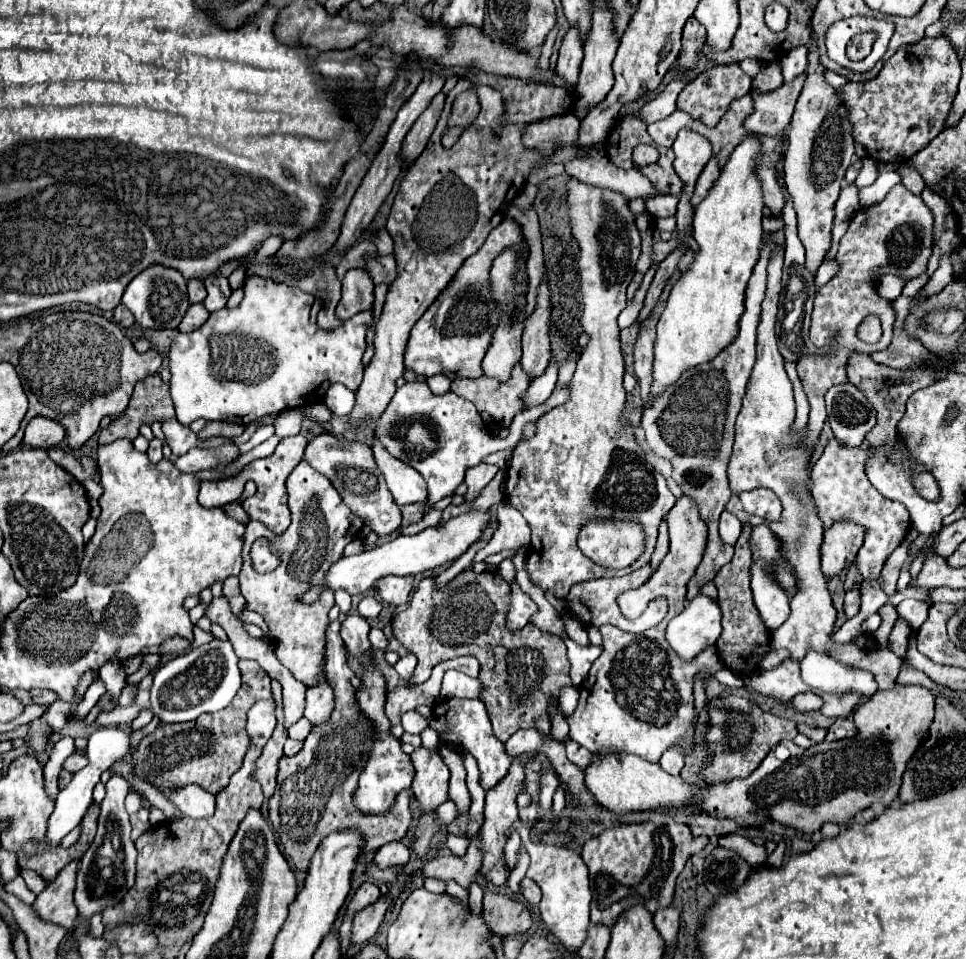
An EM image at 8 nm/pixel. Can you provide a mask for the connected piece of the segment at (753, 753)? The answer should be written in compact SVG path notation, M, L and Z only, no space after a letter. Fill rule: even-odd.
M724 697L724 699L712 699L710 701L710 725L720 727L720 731L714 735L706 735L708 749L712 749L710 763L702 767L704 781L714 785L718 781L728 781L736 777L748 777L768 755L772 747L776 747L784 739L794 739L798 735L796 723L790 719L772 717L770 713L764 713L754 703L750 703L744 697Z

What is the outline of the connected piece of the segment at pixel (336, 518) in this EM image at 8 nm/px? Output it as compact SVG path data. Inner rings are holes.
M304 459L298 463L298 467L290 473L288 481L286 481L286 487L288 487L288 505L290 505L290 511L292 511L292 523L290 527L286 529L286 533L278 539L278 537L272 537L274 533L268 531L264 525L260 525L258 521L250 521L246 525L246 533L244 533L244 547L242 547L242 571L240 571L240 589L242 589L242 595L246 597L246 607L250 611L256 611L264 617L270 633L274 635L272 637L272 645L274 645L274 653L276 657L280 659L280 663L284 667L288 667L292 671L292 675L302 681L306 687L314 687L320 683L320 679L324 677L326 683L328 677L326 677L326 671L324 671L324 647L326 647L326 627L328 627L328 611L334 607L334 593L330 589L324 589L320 593L320 597L314 601L314 603L304 603L300 601L300 597L316 587L316 585L324 585L324 579L326 579L326 573L328 569L342 557L342 551L344 547L360 533L362 529L362 521L358 521L358 517L340 501L340 495L338 491L332 487L332 483L320 475L316 469L312 469ZM256 539L268 539L270 541L270 549L272 553L280 559L280 565L266 573L266 575L256 575L254 567L252 567L252 561L250 561L250 547Z

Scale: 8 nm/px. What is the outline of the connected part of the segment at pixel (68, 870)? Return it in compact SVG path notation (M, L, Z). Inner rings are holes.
M72 861L70 865L66 865L58 873L58 877L52 879L48 887L36 897L32 905L34 913L42 921L62 925L68 931L76 927L76 917L78 917L78 909L72 897L74 885L76 885L76 869L78 869L78 861Z

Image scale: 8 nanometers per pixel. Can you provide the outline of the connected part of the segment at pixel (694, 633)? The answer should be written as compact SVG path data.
M700 593L686 605L686 609L680 615L676 615L668 623L666 641L680 659L692 661L706 647L716 645L722 633L720 621L720 607Z

